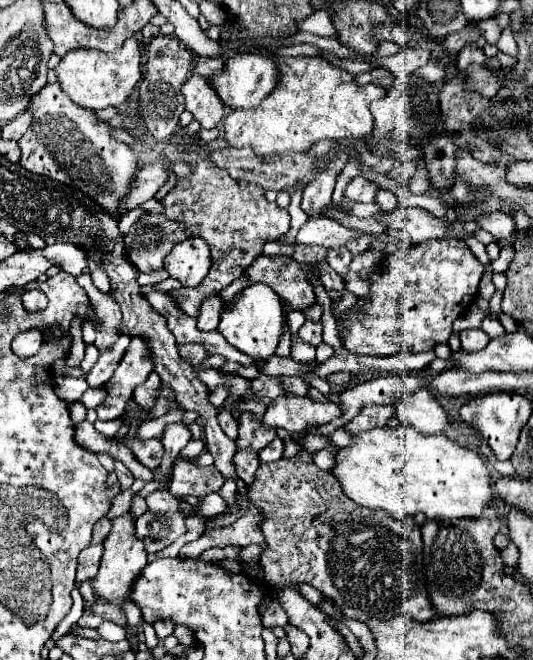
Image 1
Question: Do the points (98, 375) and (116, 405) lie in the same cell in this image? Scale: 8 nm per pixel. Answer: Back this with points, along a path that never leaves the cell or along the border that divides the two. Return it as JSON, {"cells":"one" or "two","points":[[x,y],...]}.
{"cells":"two","points":[[101,387],[112,379],[133,337]]}

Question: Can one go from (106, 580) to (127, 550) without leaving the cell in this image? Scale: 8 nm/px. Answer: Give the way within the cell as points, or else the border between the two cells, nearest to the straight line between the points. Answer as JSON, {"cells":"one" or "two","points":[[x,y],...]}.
{"cells":"one","points":[[119,563]]}

